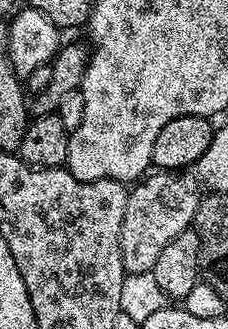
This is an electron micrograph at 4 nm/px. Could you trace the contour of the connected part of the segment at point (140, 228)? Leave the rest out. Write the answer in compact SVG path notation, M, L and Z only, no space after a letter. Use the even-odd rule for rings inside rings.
M154 172L143 177L133 187L135 190L127 193L124 220L120 224L120 252L126 274L153 270L168 240L176 240L180 232L191 229L200 201L199 191L191 186L177 173Z

